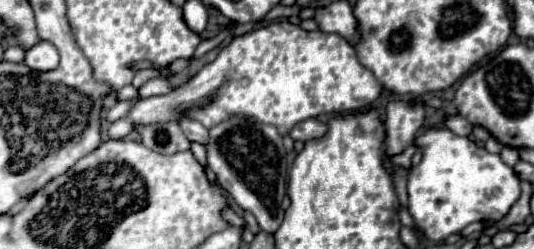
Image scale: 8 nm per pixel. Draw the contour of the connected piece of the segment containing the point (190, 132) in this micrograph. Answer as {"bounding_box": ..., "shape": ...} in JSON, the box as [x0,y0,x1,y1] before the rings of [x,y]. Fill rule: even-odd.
{"bounding_box":[179,117,207,145],"shape":[[[183,117],[183,119],[179,119],[179,127],[183,129],[183,133],[189,141],[197,141],[197,143],[203,143],[203,145],[207,143],[207,129],[199,121]]]}

